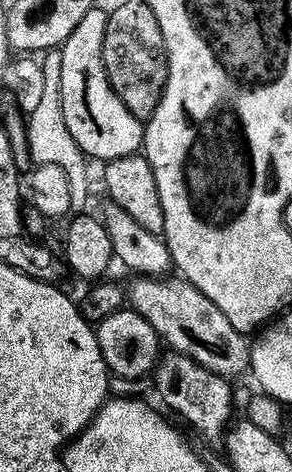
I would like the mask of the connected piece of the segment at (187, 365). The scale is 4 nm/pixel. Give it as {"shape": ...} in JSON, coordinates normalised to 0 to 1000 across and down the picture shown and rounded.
{"shape":[[[568,746],[541,761],[541,773],[521,786],[527,818],[572,860],[637,894],[692,928],[733,928],[791,900],[788,886],[788,818],[791,811],[750,792],[729,792],[712,780],[671,771],[644,754]]]}

